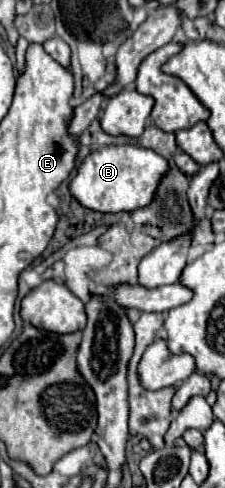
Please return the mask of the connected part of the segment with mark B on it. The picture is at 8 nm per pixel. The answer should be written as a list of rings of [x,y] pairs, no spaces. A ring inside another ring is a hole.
[[[111,145],[93,151],[81,165],[75,179],[69,183],[71,195],[87,209],[101,213],[121,213],[147,207],[161,183],[169,173],[169,163],[165,157],[151,149],[137,145]]]

